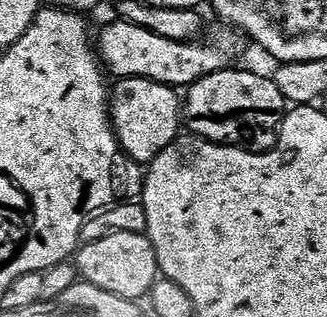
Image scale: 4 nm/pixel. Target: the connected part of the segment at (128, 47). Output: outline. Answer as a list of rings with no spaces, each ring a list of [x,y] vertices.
[[[114,19],[111,25],[102,29],[102,34],[96,37],[96,53],[101,64],[115,78],[143,77],[161,85],[171,87],[189,87],[200,79],[221,69],[229,69],[235,64],[237,57],[246,53],[248,38],[241,29],[233,27],[218,27],[210,33],[210,45],[203,43],[187,43],[164,39],[164,35],[156,35],[152,31],[144,31],[144,27],[136,27],[121,19]]]

